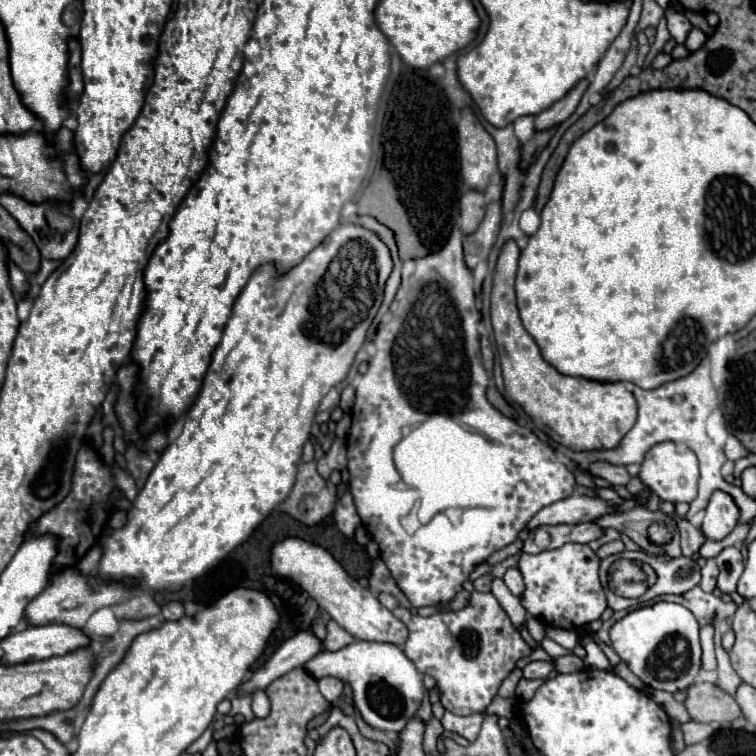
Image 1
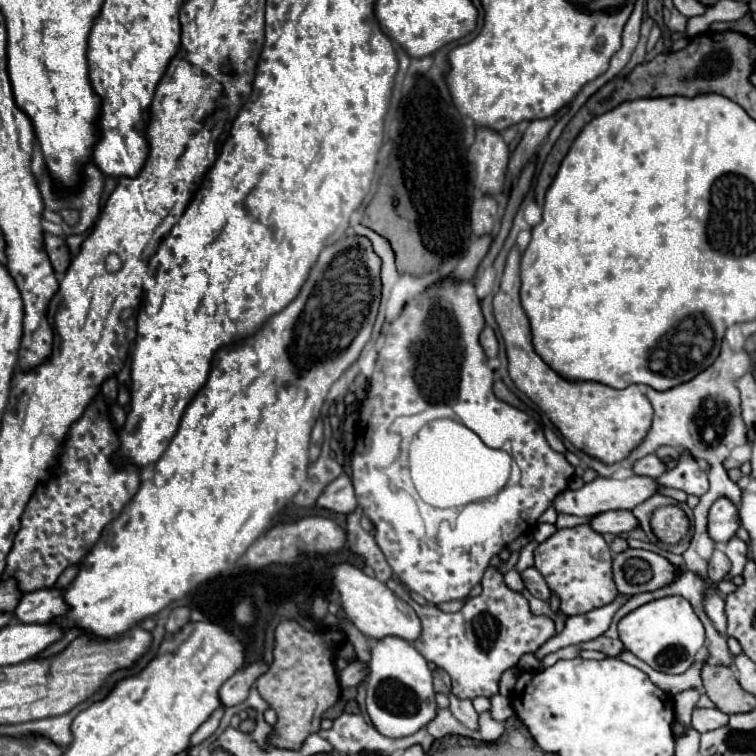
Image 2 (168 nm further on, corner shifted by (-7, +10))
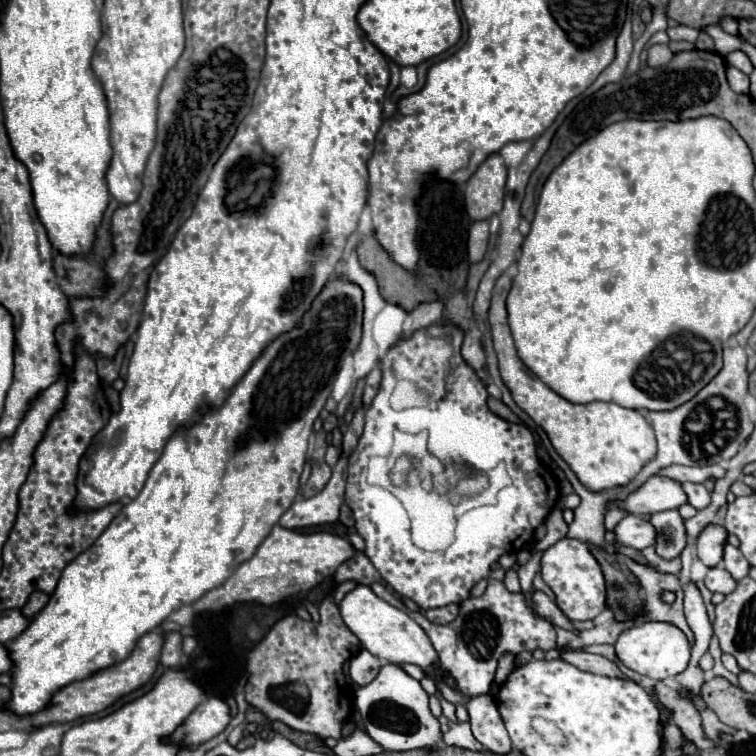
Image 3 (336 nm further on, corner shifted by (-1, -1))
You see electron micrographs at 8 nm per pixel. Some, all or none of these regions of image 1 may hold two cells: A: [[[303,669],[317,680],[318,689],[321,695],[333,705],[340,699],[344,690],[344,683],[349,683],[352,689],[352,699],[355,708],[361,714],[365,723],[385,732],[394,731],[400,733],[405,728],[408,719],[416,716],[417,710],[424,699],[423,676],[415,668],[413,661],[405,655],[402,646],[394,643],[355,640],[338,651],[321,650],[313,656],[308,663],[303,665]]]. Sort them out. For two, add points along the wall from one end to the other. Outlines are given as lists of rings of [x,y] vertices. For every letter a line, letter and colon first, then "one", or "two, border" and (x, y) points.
A: two, border (317, 680), (323, 676), (335, 676), (344, 682)

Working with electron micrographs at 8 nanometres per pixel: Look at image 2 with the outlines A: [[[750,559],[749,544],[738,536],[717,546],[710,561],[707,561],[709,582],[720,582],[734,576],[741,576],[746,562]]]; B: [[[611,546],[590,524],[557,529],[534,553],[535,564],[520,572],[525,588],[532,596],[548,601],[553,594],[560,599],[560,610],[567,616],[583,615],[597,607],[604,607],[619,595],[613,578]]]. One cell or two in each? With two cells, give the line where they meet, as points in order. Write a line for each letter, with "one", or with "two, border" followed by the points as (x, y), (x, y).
A: two, border (720, 546), (720, 549), (730, 562), (727, 577)
B: two, border (533, 567), (542, 575), (552, 594)

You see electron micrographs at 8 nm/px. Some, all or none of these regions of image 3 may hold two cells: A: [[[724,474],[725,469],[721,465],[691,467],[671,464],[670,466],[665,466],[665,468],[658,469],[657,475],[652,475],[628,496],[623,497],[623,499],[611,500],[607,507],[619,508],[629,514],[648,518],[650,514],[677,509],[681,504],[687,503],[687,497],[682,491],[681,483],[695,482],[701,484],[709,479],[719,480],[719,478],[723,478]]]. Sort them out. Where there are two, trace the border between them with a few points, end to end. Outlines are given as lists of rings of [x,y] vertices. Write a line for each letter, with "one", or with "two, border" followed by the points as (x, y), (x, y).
A: two, border (657, 475), (663, 475), (669, 479), (681, 482)

